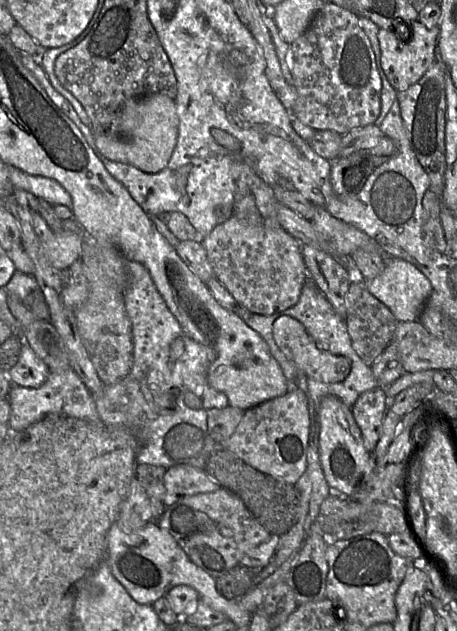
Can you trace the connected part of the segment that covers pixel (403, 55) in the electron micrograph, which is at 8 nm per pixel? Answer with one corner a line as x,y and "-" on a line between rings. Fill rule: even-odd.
418,20
410,22
408,26
405,24
393,24
393,30
379,28
378,31
381,66
390,84
397,92
404,91
416,83
437,61
436,44
440,33
439,27
426,28
-
399,30
402,37
407,38
407,40
402,40
397,36
396,31
399,33

